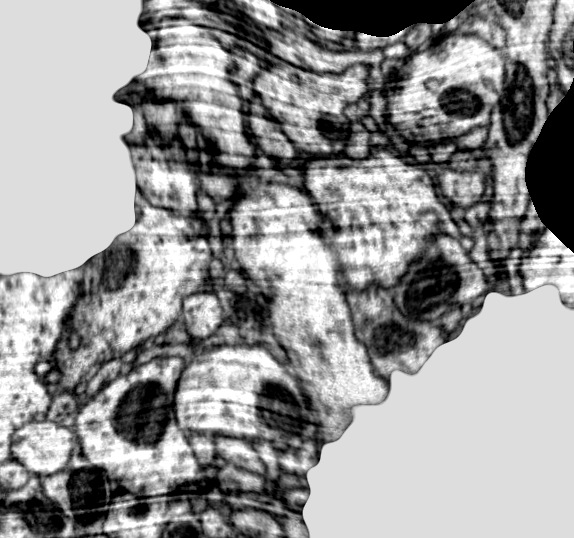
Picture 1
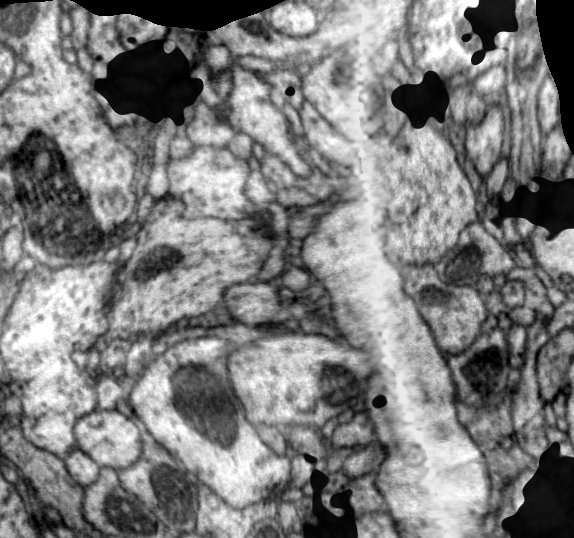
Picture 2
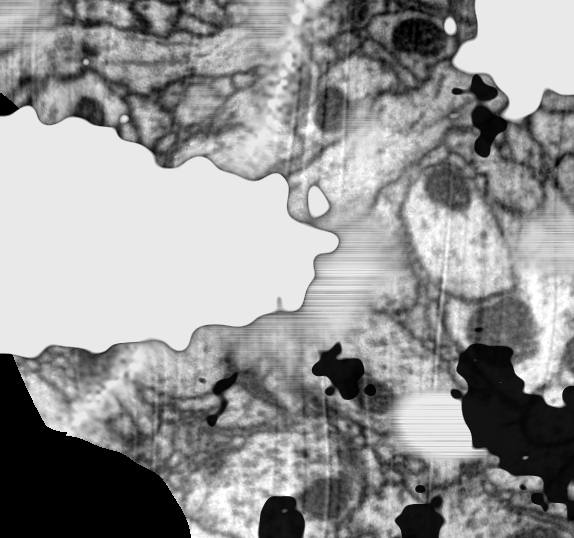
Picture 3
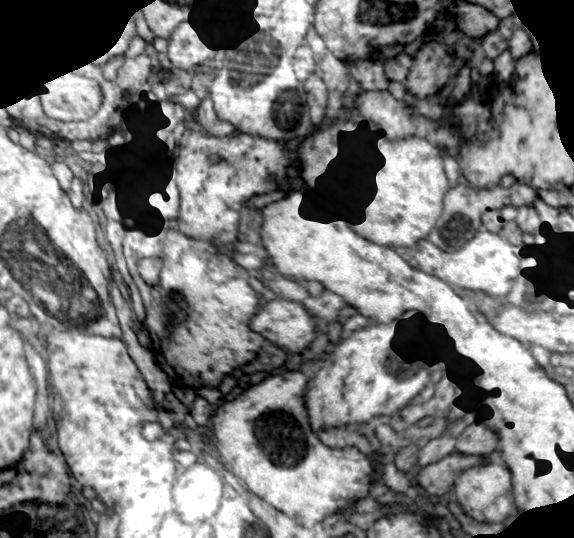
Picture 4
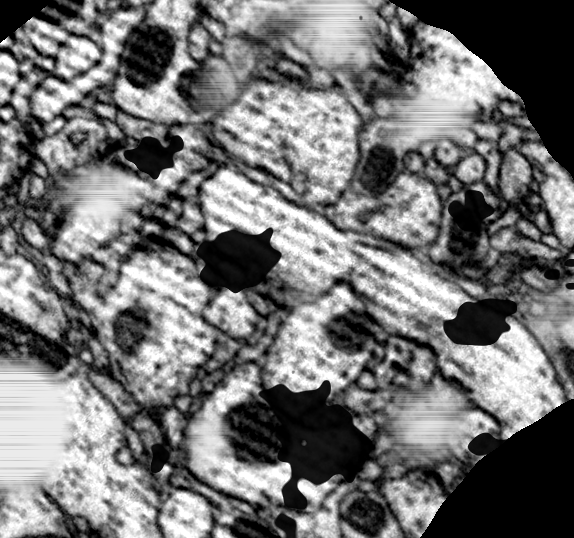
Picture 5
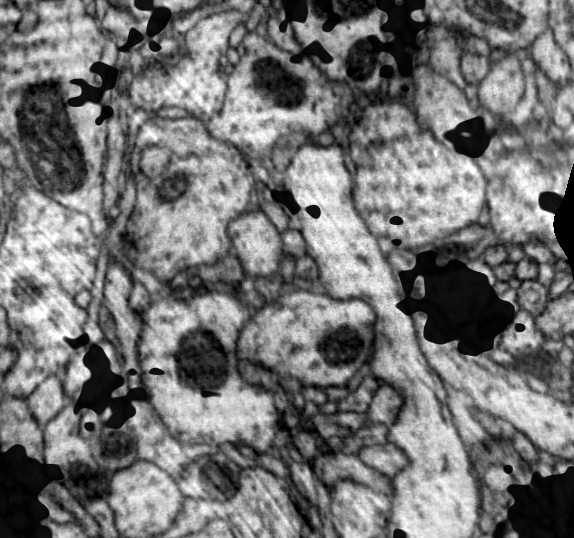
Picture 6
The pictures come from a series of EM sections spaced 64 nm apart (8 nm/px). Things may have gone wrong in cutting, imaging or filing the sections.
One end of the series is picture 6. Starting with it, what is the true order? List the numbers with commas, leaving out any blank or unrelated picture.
6, 4, 5, 2, 1, 3

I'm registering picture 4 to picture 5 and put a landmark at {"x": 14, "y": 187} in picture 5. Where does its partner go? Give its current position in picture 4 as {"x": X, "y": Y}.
{"x": 96, "y": 145}

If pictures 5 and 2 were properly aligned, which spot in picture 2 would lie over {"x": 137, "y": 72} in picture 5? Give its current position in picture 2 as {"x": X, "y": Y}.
{"x": 339, "y": 70}

